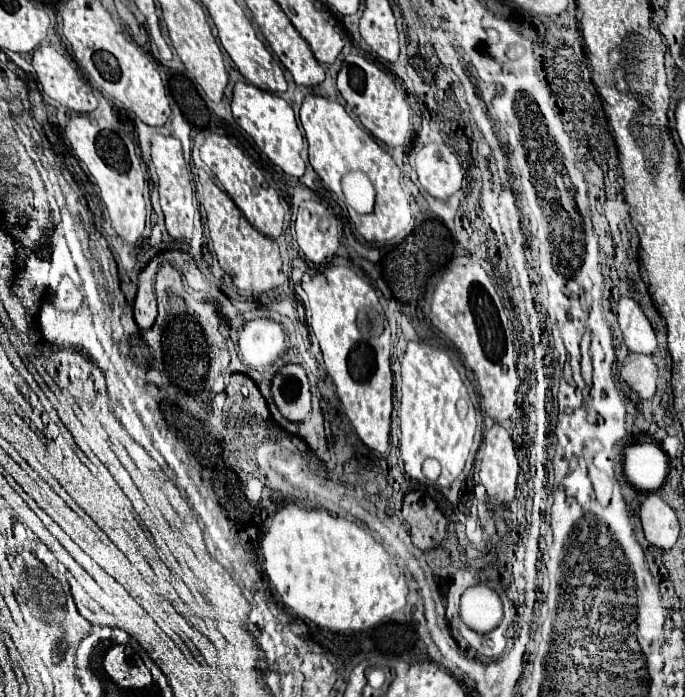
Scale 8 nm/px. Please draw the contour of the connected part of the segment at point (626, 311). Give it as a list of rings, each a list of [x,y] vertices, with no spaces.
[[[621,298],[617,306],[617,316],[619,316],[619,326],[629,352],[653,354],[653,350],[657,348],[655,332],[647,316],[639,308],[639,304],[631,298]]]

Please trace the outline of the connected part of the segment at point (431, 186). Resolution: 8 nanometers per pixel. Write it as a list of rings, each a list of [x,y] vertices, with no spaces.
[[[431,142],[417,154],[415,170],[421,186],[439,200],[445,200],[461,190],[463,170],[457,156],[445,146]]]

